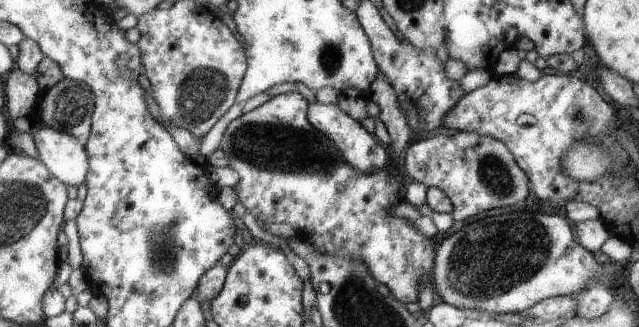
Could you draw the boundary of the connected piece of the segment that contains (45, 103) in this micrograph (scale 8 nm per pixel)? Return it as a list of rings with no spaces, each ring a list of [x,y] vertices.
[[[66,76],[64,80],[60,80],[52,88],[42,91],[34,112],[30,114],[34,124],[30,133],[34,134],[35,128],[41,123],[44,126],[50,126],[50,128],[54,128],[59,132],[66,132],[86,142],[90,135],[90,116],[92,116],[94,108],[95,95],[90,86],[85,81],[77,81]]]

